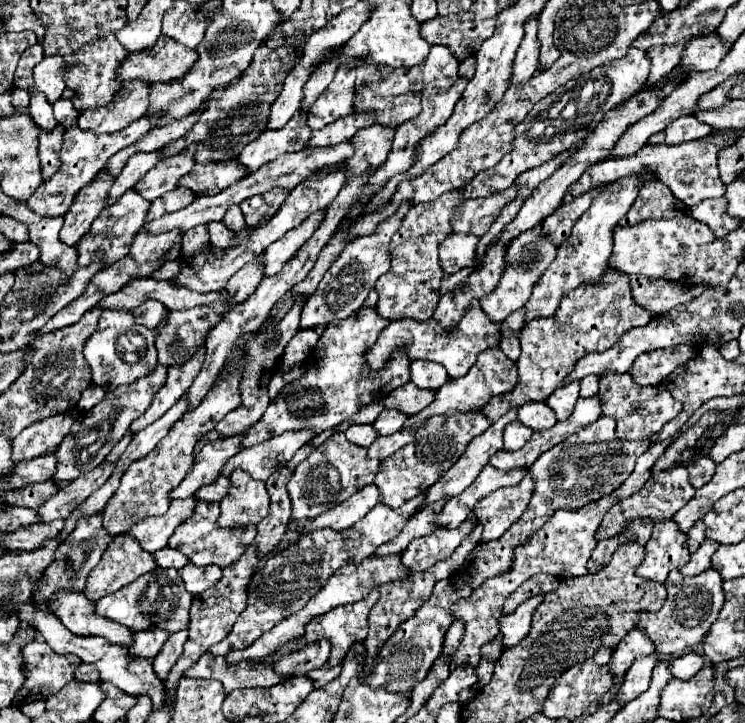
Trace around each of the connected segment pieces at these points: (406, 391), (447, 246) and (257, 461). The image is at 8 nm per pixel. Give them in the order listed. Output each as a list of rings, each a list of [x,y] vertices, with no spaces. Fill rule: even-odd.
[[[412,383],[396,389],[396,393],[390,393],[388,397],[384,397],[384,407],[392,407],[392,409],[400,409],[406,411],[408,415],[414,415],[418,411],[422,411],[424,407],[428,407],[436,397],[436,391],[430,389],[420,389]]]
[[[452,233],[452,237],[446,237],[440,243],[440,265],[446,275],[458,273],[466,267],[476,267],[476,247],[478,237],[476,235],[460,235]]]
[[[302,429],[302,431],[290,431],[280,437],[272,437],[260,445],[242,449],[228,465],[224,467],[224,475],[230,477],[234,469],[244,469],[250,473],[254,479],[266,481],[276,469],[286,467],[286,463],[294,457],[294,453],[306,445],[314,437],[312,429]]]

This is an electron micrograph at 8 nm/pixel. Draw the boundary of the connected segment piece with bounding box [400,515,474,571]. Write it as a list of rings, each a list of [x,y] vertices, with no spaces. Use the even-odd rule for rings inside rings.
[[[470,515],[470,519],[456,529],[436,529],[432,535],[412,541],[412,545],[408,545],[408,549],[400,555],[402,565],[406,565],[410,571],[426,571],[436,561],[448,559],[462,539],[466,539],[472,531],[472,519],[474,515]]]

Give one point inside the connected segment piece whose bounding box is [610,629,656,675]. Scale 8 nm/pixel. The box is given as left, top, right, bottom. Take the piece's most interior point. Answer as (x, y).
(636, 643)

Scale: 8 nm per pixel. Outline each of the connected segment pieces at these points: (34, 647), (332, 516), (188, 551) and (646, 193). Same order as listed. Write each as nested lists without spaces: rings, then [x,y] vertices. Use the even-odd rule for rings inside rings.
[[[36,633],[36,641],[22,649],[22,655],[28,677],[14,701],[14,707],[20,707],[28,701],[46,701],[48,697],[56,695],[66,683],[72,681],[72,673],[80,665],[80,661],[76,661],[72,655],[60,657],[52,653],[40,633]]]
[[[368,485],[368,489],[354,493],[348,501],[344,501],[344,505],[336,505],[336,509],[332,509],[332,513],[322,513],[316,519],[290,521],[288,531],[312,533],[312,531],[326,529],[326,527],[332,531],[344,531],[344,529],[350,529],[356,521],[360,521],[376,503],[378,503],[376,487]]]
[[[198,499],[194,513],[176,527],[168,545],[172,549],[182,551],[198,567],[206,567],[206,565],[228,567],[228,565],[232,565],[232,561],[236,561],[246,551],[246,547],[254,541],[256,525],[248,523],[248,525],[236,525],[232,529],[220,529],[220,527],[216,527],[216,519],[219,515],[220,505],[218,502]]]
[[[652,181],[640,189],[640,197],[618,225],[636,225],[644,219],[672,219],[684,213],[688,213],[688,207],[662,181]]]

